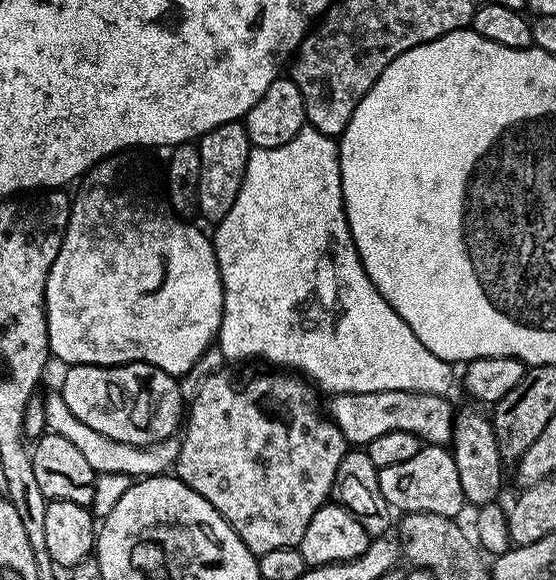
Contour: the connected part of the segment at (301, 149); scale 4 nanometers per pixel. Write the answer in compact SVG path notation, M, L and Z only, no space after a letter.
M305 124L298 131L298 135L294 135L294 139L290 139L290 143L282 143L282 147L266 147L265 149L253 148L250 159L246 163L246 175L242 179L242 187L238 191L238 199L234 199L234 207L230 207L230 211L226 211L226 215L215 226L214 244L216 247L216 258L218 259L218 271L222 275L222 291L224 292L224 306L222 307L222 323L220 324L220 332L218 334L218 349L220 345L219 356L225 362L228 361L252 361L257 357L260 361L269 361L269 366L279 367L284 371L295 371L297 374L303 375L313 386L322 388L328 392L328 395L338 393L369 393L370 391L410 391L411 393L429 393L430 395L445 396L452 385L452 369L453 362L444 361L438 355L434 355L422 343L422 339L418 339L418 335L414 335L414 331L410 331L410 327L399 317L394 311L394 307L390 307L390 303L386 303L386 299L374 287L374 283L370 279L370 275L366 275L364 264L360 262L360 256L356 250L356 245L352 242L352 232L348 226L348 216L344 210L344 196L342 195L342 183L340 182L340 146L337 138L322 135L322 131L318 131L313 125Z

